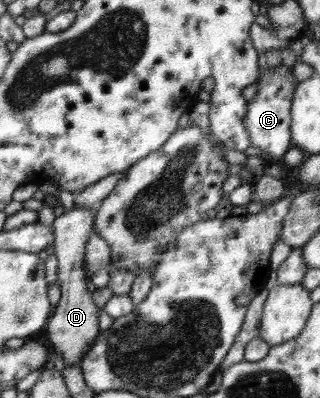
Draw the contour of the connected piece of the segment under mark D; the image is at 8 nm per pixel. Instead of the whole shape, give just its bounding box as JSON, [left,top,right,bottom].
[46,206,101,366]

